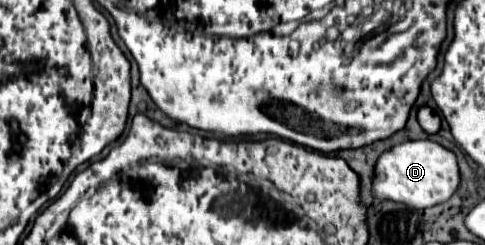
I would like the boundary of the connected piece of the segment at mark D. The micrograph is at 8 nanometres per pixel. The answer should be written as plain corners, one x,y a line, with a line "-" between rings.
407,140
385,150
373,168
373,198
391,200
411,208
429,208
453,196
459,186
457,158
433,140

